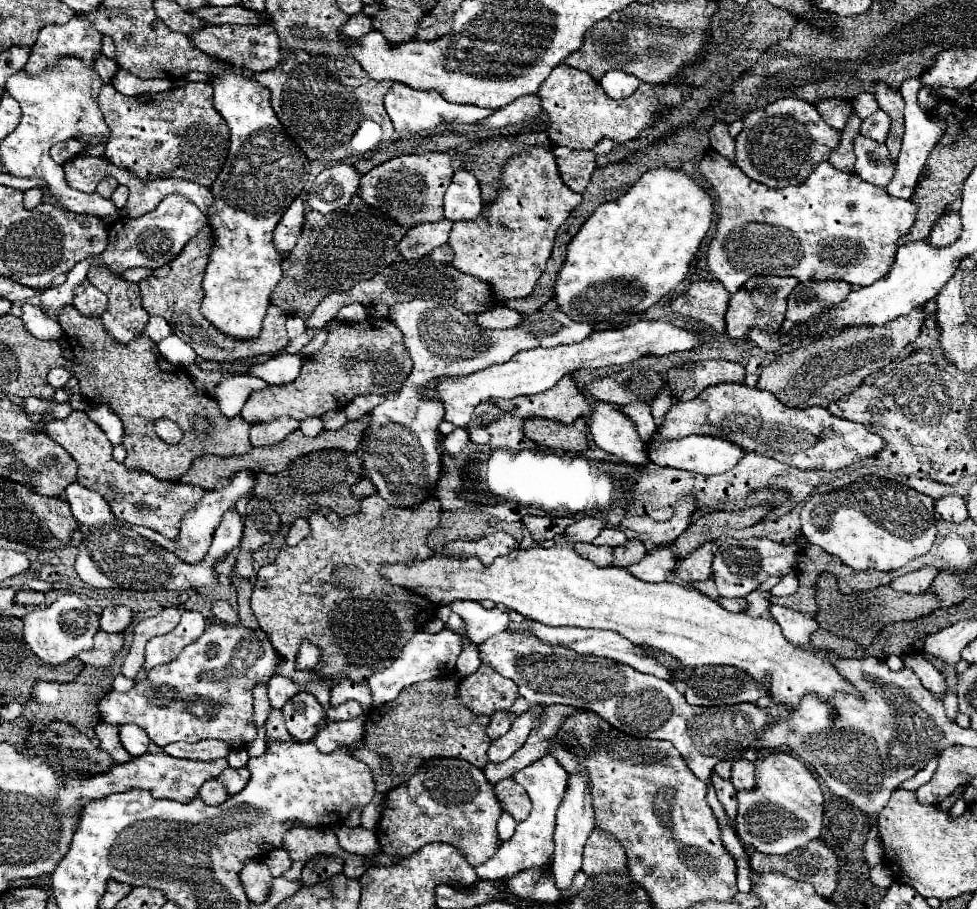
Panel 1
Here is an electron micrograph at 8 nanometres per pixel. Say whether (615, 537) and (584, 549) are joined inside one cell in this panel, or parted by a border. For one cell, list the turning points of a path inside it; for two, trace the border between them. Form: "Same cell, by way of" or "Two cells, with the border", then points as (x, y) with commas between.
Two cells, with the border (592, 543), (593, 545), (598, 546), (608, 545), (613, 549)

